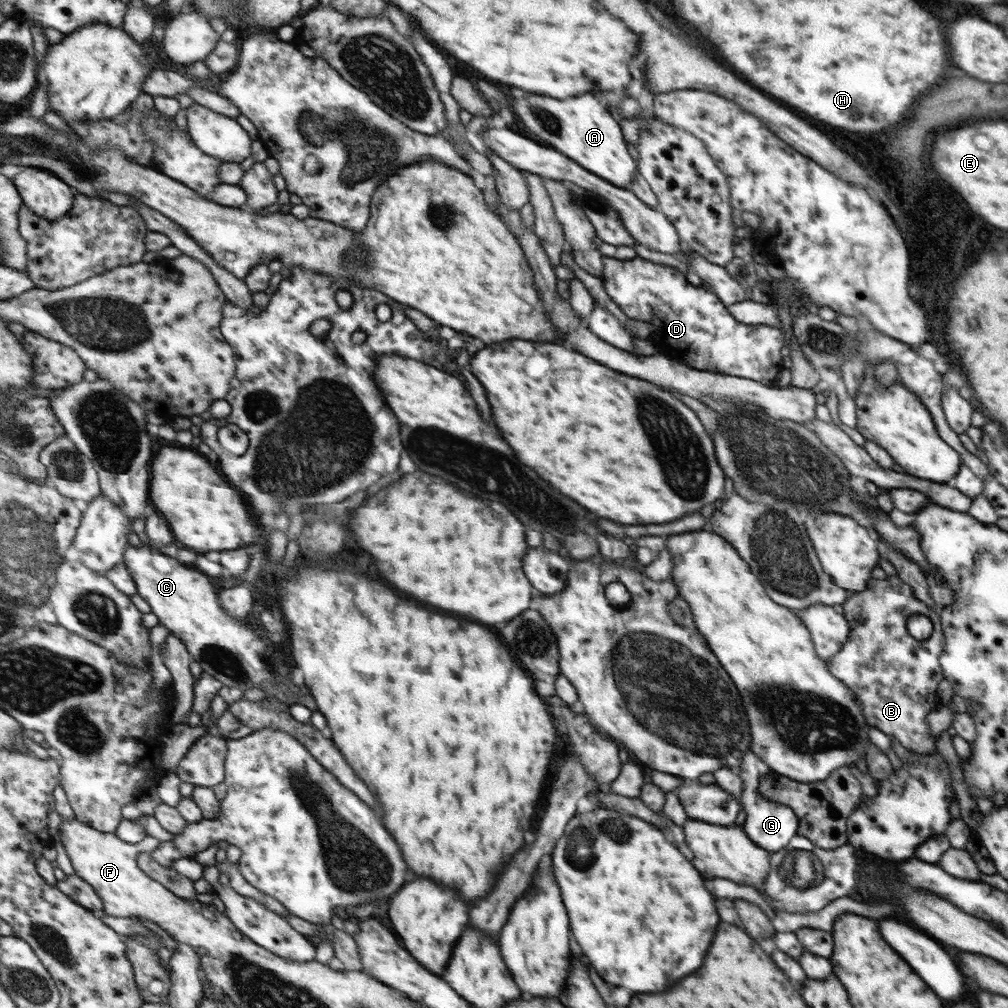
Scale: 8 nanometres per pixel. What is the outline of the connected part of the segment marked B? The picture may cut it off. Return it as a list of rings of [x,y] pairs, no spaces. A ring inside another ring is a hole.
[[[887,576],[885,579],[869,581],[868,588],[862,592],[849,592],[849,598],[841,605],[845,610],[846,619],[852,628],[852,635],[841,649],[842,654],[836,654],[828,661],[832,672],[838,679],[846,683],[854,691],[857,701],[862,707],[862,713],[868,719],[870,726],[887,734],[892,740],[900,742],[904,748],[917,754],[936,752],[936,739],[930,735],[928,713],[936,710],[936,688],[940,688],[945,674],[942,673],[940,656],[944,652],[945,633],[941,626],[940,614],[930,610],[928,603],[918,599],[912,586],[908,586],[898,576]],[[914,614],[920,614],[932,620],[933,629],[930,638],[916,639],[910,635],[907,620]]]

